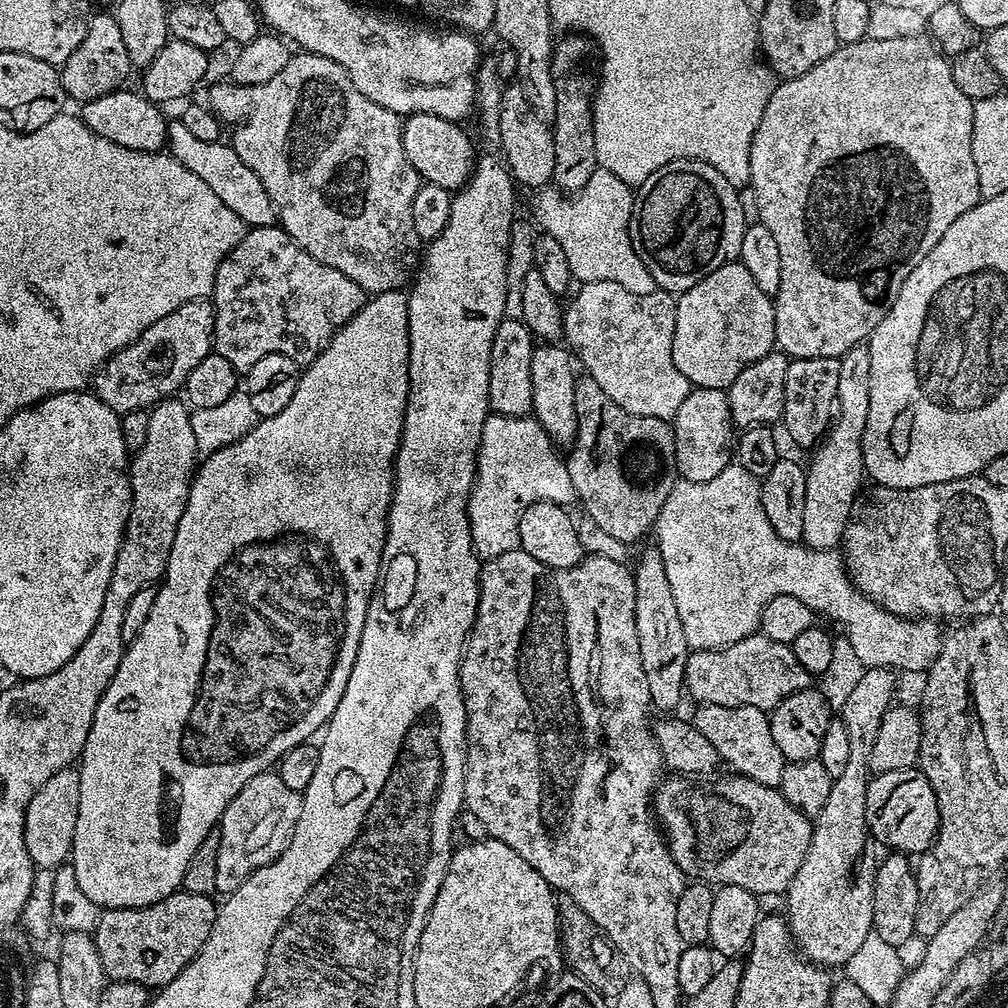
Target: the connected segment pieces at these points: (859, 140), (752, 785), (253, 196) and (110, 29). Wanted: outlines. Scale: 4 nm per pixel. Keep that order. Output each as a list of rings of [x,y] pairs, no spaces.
[[[924,34],[902,36],[900,38],[882,38],[881,40],[865,38],[853,44],[840,44],[834,50],[834,54],[830,54],[830,58],[822,58],[822,62],[818,62],[818,66],[806,70],[806,74],[785,79],[773,87],[770,102],[766,102],[766,110],[762,110],[762,122],[758,122],[758,130],[754,130],[754,138],[750,146],[750,189],[752,188],[753,194],[756,195],[756,212],[760,215],[757,216],[759,223],[764,224],[766,230],[770,230],[770,234],[774,234],[778,245],[780,285],[774,297],[776,306],[776,313],[774,314],[775,347],[783,352],[785,356],[793,360],[798,358],[830,358],[831,356],[839,358],[844,356],[846,350],[850,350],[855,344],[865,343],[878,326],[878,322],[882,322],[882,318],[886,318],[886,314],[894,306],[894,298],[898,298],[898,294],[902,290],[902,282],[906,282],[906,278],[910,278],[910,270],[914,270],[914,266],[918,266],[918,262],[922,262],[922,258],[926,258],[926,254],[930,254],[930,250],[934,250],[934,246],[938,246],[942,234],[946,234],[946,230],[950,230],[950,226],[954,226],[954,222],[958,222],[958,218],[962,218],[962,214],[966,214],[966,210],[970,210],[975,204],[980,203],[982,197],[978,186],[978,166],[974,166],[974,150],[972,149],[972,135],[974,134],[973,103],[973,100],[966,98],[966,94],[962,94],[962,90],[958,90],[958,86],[954,86],[954,74],[952,73],[949,57],[945,56],[936,47],[935,43]]]
[[[739,774],[731,778],[733,780],[709,779],[704,782],[709,784],[692,778],[672,778],[676,780],[665,779],[659,785],[658,796],[664,799],[664,809],[661,812],[659,809],[658,816],[670,854],[685,877],[693,881],[707,882],[712,886],[742,886],[742,890],[750,890],[758,898],[787,893],[794,874],[798,874],[798,866],[802,866],[808,853],[813,821],[799,812],[779,788],[762,786]]]
[[[176,118],[169,123],[166,148],[175,160],[190,170],[190,174],[198,174],[198,178],[202,178],[202,182],[206,182],[206,186],[210,186],[210,190],[214,190],[222,203],[230,206],[248,228],[271,228],[277,223],[276,208],[270,202],[270,194],[266,194],[266,186],[262,186],[258,174],[238,158],[231,143],[223,139],[202,142]]]
[[[93,15],[88,22],[86,30],[86,38],[82,38],[82,43],[78,45],[78,50],[74,50],[74,54],[70,54],[70,58],[66,58],[64,64],[59,65],[60,81],[64,87],[65,97],[69,101],[77,100],[83,102],[85,100],[93,100],[94,98],[102,98],[102,94],[110,94],[125,87],[124,79],[127,78],[128,72],[133,71],[130,62],[130,54],[126,54],[126,42],[122,42],[122,30],[118,26],[115,15],[108,16]]]

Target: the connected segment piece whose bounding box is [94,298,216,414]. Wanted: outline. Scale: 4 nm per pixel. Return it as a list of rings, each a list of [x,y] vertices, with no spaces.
[[[211,299],[191,300],[154,322],[154,326],[146,326],[139,338],[115,352],[107,364],[96,371],[94,394],[116,413],[123,414],[139,408],[151,409],[152,405],[171,397],[175,388],[176,391],[183,389],[190,370],[213,351],[215,313]]]

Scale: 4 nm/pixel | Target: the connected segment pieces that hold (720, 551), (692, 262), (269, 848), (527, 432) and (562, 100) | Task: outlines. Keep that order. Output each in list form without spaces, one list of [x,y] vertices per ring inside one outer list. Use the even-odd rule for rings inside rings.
[[[733,462],[722,470],[722,474],[710,478],[710,482],[677,479],[670,490],[670,498],[666,498],[658,514],[654,546],[660,552],[666,578],[670,578],[670,590],[674,590],[674,602],[678,602],[678,618],[682,618],[689,649],[710,650],[742,642],[742,638],[759,629],[766,604],[779,595],[789,595],[798,598],[815,614],[829,616],[834,623],[841,624],[860,666],[927,673],[942,643],[941,625],[935,620],[898,616],[879,608],[854,587],[844,567],[843,555],[814,554],[813,549],[803,543],[778,538],[774,526],[770,526],[770,518],[766,518],[766,510],[762,510],[760,485],[761,481],[750,474],[750,470]]]
[[[675,160],[650,174],[646,182],[635,189],[632,198],[632,217],[628,223],[630,242],[642,258],[646,270],[654,278],[657,289],[679,294],[690,290],[706,274],[718,270],[718,266],[726,266],[739,261],[742,250],[742,234],[746,227],[744,220],[744,204],[740,201],[741,193],[730,181],[722,178],[714,166],[701,160]]]
[[[272,770],[250,778],[246,782],[246,786],[242,786],[242,790],[238,790],[238,794],[226,806],[226,810],[220,816],[218,825],[220,845],[218,846],[217,893],[227,894],[238,890],[238,886],[242,886],[242,882],[246,882],[250,878],[250,874],[254,874],[259,868],[270,863],[271,860],[277,860],[280,857],[284,847],[292,839],[292,831],[300,817],[303,801],[303,795],[290,790],[290,786],[286,786],[286,782],[282,782],[282,778]]]
[[[489,415],[488,421],[482,426],[480,449],[476,455],[476,481],[472,484],[472,493],[468,499],[468,521],[472,544],[476,547],[476,555],[481,561],[520,547],[519,516],[531,503],[552,502],[568,506],[570,502],[576,500],[574,482],[570,482],[568,465],[556,452],[559,452],[557,445],[553,444],[552,439],[531,415]]]
[[[564,34],[552,50],[552,77],[556,80],[556,116],[550,122],[554,138],[554,174],[552,184],[559,191],[571,194],[590,182],[590,174],[598,167],[594,150],[592,98],[596,95],[594,79],[594,44],[583,34]]]

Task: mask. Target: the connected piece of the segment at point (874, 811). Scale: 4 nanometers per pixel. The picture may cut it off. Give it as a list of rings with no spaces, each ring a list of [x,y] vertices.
[[[916,766],[875,773],[866,790],[866,822],[877,845],[885,844],[896,854],[924,852],[936,841],[936,831],[940,828],[938,798],[926,774]]]

